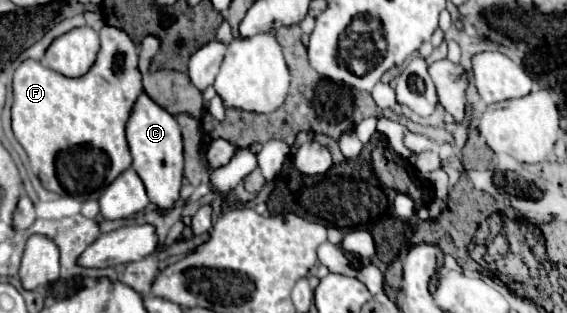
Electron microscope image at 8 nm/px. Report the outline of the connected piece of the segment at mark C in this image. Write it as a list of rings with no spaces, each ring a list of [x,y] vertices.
[[[144,91],[136,99],[130,119],[126,123],[126,139],[132,151],[132,169],[144,181],[148,191],[148,199],[168,209],[180,198],[180,185],[182,185],[182,169],[184,169],[184,151],[182,151],[182,135],[176,123],[176,117],[156,105]]]

